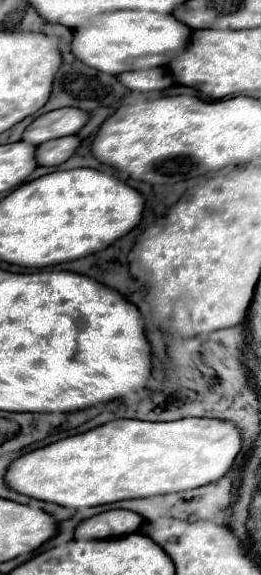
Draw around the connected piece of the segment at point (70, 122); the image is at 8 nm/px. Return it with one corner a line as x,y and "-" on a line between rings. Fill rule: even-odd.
76,107
54,109
36,117
26,127
26,135
22,133
22,139
26,139
32,145
40,145
50,139
76,135
86,121
88,121
88,113
84,113
82,109
76,109

